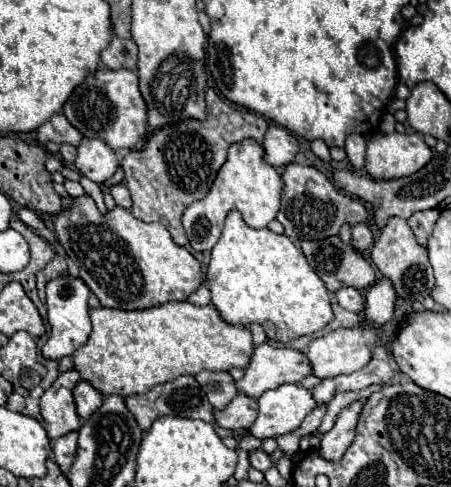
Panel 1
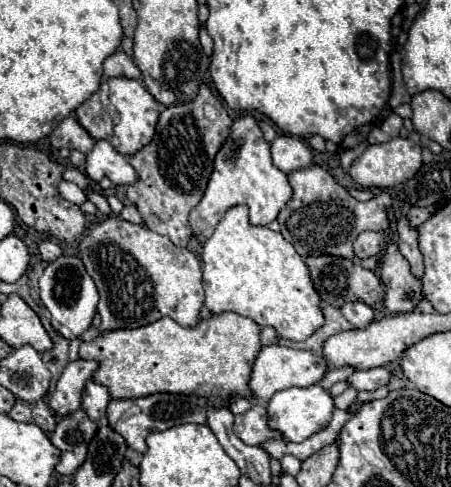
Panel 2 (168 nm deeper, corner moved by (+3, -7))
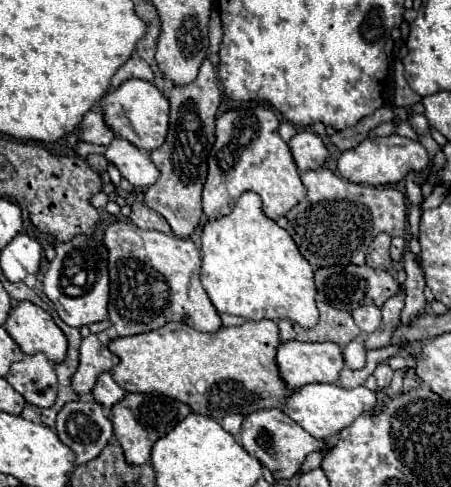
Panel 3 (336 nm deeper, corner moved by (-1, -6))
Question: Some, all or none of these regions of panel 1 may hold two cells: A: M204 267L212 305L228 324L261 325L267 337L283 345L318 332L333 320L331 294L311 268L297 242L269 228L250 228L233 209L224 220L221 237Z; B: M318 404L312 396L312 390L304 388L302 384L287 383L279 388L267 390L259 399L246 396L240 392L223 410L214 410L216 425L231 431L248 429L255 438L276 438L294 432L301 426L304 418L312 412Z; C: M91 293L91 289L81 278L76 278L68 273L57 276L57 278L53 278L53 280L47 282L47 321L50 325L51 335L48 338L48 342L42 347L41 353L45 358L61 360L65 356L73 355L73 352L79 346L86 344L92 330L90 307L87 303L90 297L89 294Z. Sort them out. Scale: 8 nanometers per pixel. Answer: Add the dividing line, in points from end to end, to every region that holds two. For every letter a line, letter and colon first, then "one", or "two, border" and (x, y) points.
A: one
B: two, border (258, 399), (257, 414), (248, 429)
C: one

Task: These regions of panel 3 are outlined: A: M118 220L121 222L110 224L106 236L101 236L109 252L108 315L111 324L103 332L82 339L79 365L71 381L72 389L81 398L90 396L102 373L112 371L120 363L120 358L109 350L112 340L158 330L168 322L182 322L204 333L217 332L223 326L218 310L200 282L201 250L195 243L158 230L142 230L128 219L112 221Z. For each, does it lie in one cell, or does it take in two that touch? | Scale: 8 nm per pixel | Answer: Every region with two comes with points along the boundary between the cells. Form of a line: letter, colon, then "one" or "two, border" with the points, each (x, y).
A: one

